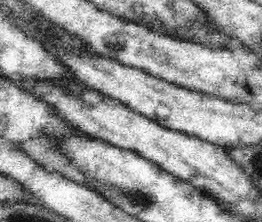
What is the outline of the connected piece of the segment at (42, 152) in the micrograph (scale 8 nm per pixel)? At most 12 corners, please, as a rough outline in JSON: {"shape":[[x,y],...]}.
{"shape":[[47,140],[18,145],[36,162],[83,184],[85,178]]}

